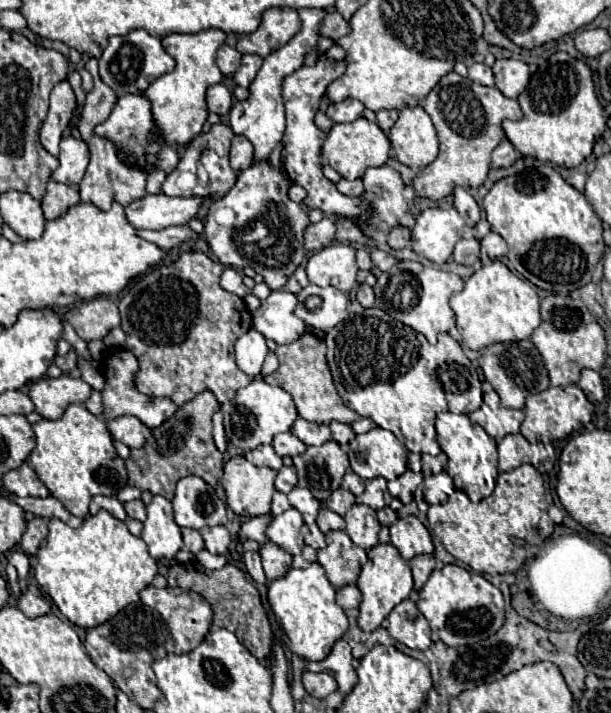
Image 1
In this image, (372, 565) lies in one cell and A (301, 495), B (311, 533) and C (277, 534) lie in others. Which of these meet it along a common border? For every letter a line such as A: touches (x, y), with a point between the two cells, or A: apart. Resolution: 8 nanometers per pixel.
A: apart
B: apart
C: apart

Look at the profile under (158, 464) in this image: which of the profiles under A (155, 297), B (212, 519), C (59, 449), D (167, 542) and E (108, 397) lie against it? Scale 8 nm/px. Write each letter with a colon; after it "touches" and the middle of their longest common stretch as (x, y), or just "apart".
A: touches (199, 393)
B: touches (192, 475)
C: touches (126, 472)
D: touches (164, 496)
E: touches (165, 420)

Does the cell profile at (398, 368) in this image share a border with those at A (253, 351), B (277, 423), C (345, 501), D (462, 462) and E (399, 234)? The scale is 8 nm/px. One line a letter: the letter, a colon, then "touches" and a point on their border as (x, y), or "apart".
A: apart
B: apart
C: apart
D: touches (435, 425)
E: apart

